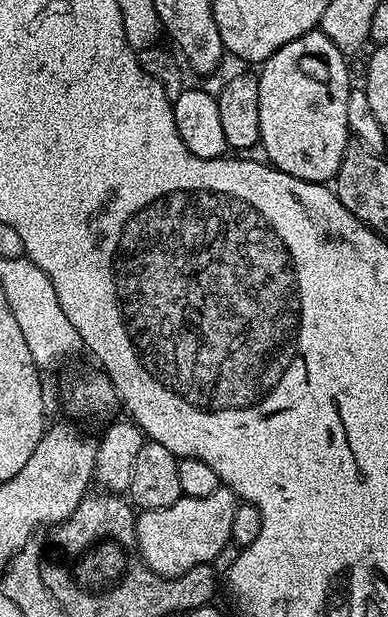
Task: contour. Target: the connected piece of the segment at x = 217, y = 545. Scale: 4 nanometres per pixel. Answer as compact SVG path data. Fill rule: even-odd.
M222 485L205 499L182 497L166 509L141 510L136 516L136 547L144 558L144 564L154 573L169 577L186 573L203 563L211 565L214 557L218 557L218 553L222 553L222 549L229 546L232 538L230 524L234 521L237 502L236 494L229 487Z

